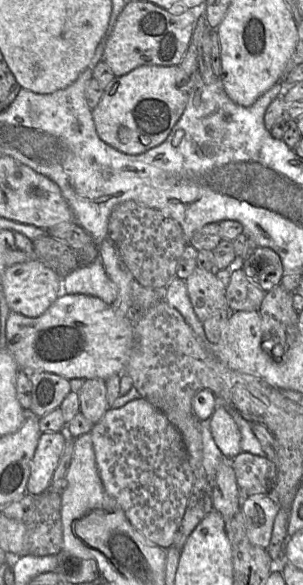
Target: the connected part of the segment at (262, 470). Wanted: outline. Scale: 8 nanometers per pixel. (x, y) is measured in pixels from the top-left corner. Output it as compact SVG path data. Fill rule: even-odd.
M242 451L230 463L242 501L253 495L269 495L275 501L277 468L271 460Z

